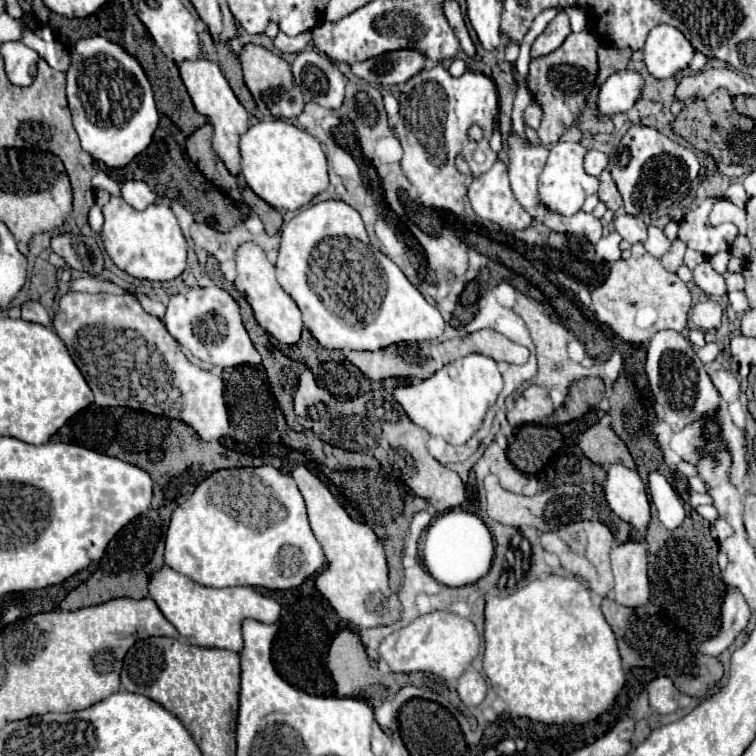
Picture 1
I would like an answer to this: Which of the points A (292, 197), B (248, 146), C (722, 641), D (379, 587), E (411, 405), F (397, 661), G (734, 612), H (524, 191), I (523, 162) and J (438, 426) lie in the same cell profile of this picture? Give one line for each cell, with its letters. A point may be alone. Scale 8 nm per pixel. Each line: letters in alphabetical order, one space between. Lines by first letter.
A B
C G
D
E J
F
H I

